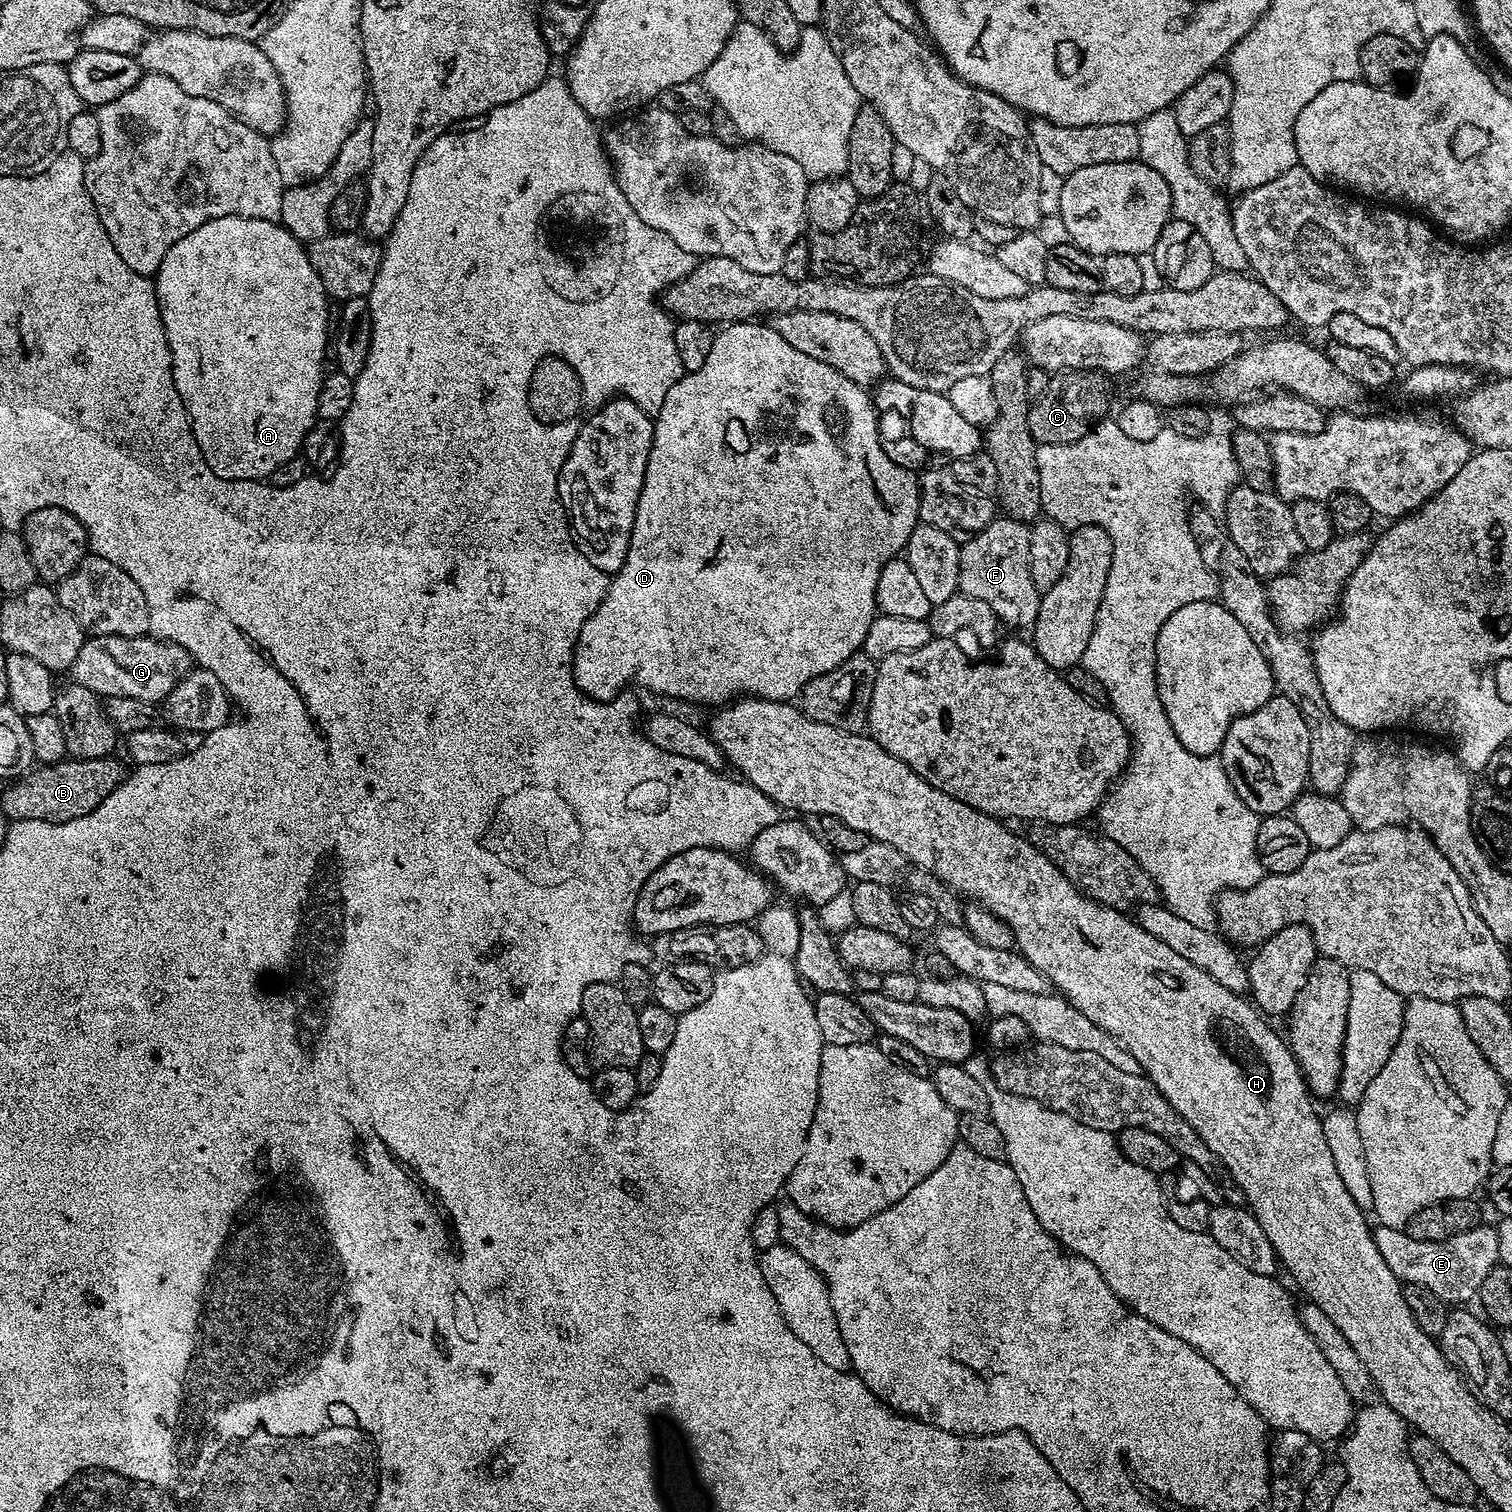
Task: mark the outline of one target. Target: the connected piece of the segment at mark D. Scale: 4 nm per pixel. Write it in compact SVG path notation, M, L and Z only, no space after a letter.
M737 322L721 327L716 332L714 346L710 346L710 355L706 357L706 362L699 370L685 372L680 379L670 386L670 391L666 393L666 402L662 402L662 410L658 410L654 417L652 426L652 445L650 446L650 458L646 462L646 474L642 482L642 490L638 498L638 506L634 514L634 526L630 534L630 546L626 550L626 558L622 566L611 577L608 593L604 595L604 600L594 610L594 614L584 623L582 630L576 639L576 647L572 654L572 675L576 678L576 686L588 697L589 700L599 700L601 702L612 702L617 699L623 688L628 688L633 684L636 688L645 688L648 692L657 692L660 696L669 696L672 700L689 700L692 704L716 704L723 706L737 698L745 696L757 696L760 700L783 700L791 701L799 697L801 690L807 686L814 678L842 666L846 658L850 658L855 652L861 651L864 647L866 630L870 630L870 622L876 615L876 587L878 586L878 574L882 574L882 566L886 562L897 559L907 549L910 534L916 529L920 520L920 482L917 473L907 472L900 464L895 464L888 457L886 449L880 445L880 428L876 425L878 413L873 397L865 389L858 387L850 378L838 374L826 362L818 362L818 358L809 358L802 354L802 350L794 350L790 342L782 339L782 334L774 330L764 322Z

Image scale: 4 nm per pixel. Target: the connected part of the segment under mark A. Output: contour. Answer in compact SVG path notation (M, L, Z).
M241 216L214 218L210 222L198 226L198 230L190 230L190 234L186 234L186 238L178 238L178 242L174 242L174 246L170 246L170 250L166 250L166 254L162 258L162 266L155 274L154 283L156 286L158 306L160 307L162 326L166 330L166 338L168 339L170 354L172 355L172 377L174 378L174 386L182 398L184 409L188 415L188 421L192 424L192 433L196 439L196 445L198 446L198 450L202 450L202 458L206 462L206 466L210 466L210 470L214 470L214 474L218 474L218 478L226 478L227 480L267 481L270 473L278 470L278 466L282 466L282 462L290 462L301 455L306 434L316 425L318 419L316 415L316 411L318 410L318 390L322 386L326 375L324 355L326 355L327 352L329 355L330 352L330 320L328 324L328 304L330 305L330 297L326 289L322 286L322 278L318 278L314 266L310 266L307 247L305 247L302 241L294 234L290 234L283 224L275 220L255 220L254 218L242 218Z

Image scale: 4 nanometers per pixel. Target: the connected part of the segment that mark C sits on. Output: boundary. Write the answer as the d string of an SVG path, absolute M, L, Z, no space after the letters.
M1053 372L1046 392L1028 405L1030 434L1037 445L1075 444L1083 441L1088 427L1104 416L1108 408L1105 377L1098 372Z

